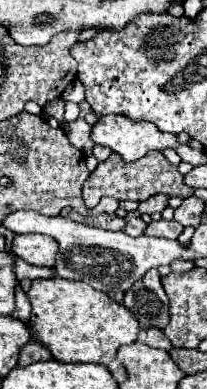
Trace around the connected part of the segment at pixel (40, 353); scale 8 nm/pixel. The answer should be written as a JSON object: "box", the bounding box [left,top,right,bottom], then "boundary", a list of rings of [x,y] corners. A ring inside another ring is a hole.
{"box":[19,341,51,367],"boundary":[[[29,341],[23,349],[21,349],[21,357],[19,357],[19,365],[25,367],[25,365],[31,365],[35,361],[49,361],[51,359],[51,353],[47,351],[47,347],[43,347],[41,343],[37,341]]]}

